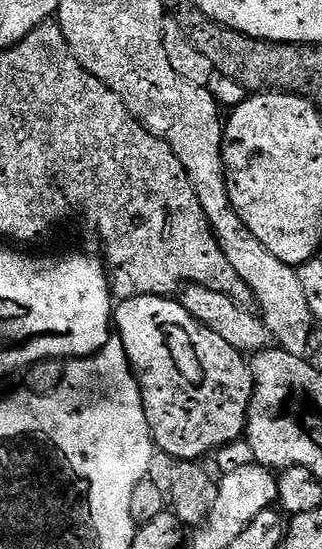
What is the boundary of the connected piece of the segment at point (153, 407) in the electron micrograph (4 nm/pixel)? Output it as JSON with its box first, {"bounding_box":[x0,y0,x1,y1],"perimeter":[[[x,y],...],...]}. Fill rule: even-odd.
{"bounding_box":[115,294,253,460],"perimeter":[[[156,294],[155,296],[135,296],[118,301],[115,306],[115,330],[123,340],[125,355],[129,357],[129,365],[133,367],[138,386],[141,387],[141,405],[145,411],[145,419],[149,425],[149,433],[152,434],[156,449],[162,454],[168,454],[173,460],[201,460],[204,454],[209,454],[212,450],[217,450],[220,446],[225,446],[228,442],[233,442],[237,437],[244,435],[249,421],[249,401],[253,398],[253,372],[248,361],[243,359],[242,351],[236,350],[223,336],[211,332],[197,322],[187,308],[183,308],[180,301],[169,296]]]}

